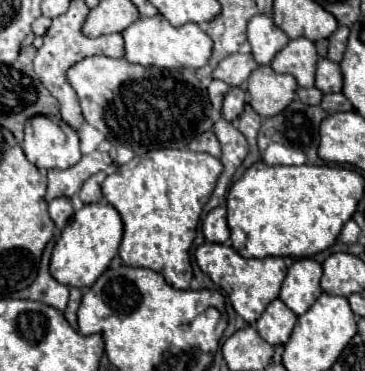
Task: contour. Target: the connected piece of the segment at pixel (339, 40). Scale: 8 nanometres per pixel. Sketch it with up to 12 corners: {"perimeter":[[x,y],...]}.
{"perimeter":[[339,27],[329,37],[329,59],[339,63],[349,29]]}

